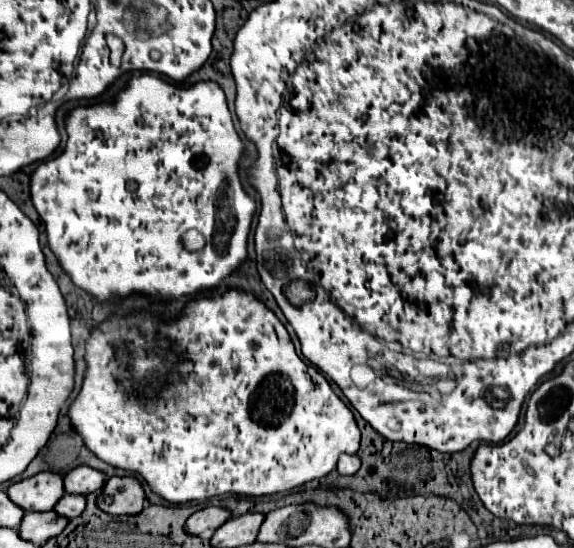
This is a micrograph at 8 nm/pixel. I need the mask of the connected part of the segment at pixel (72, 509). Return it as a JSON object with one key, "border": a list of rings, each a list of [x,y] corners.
{"border":[[[65,495],[63,499],[59,499],[55,511],[57,515],[63,515],[65,519],[73,519],[79,517],[85,509],[85,497],[83,495]]]}

